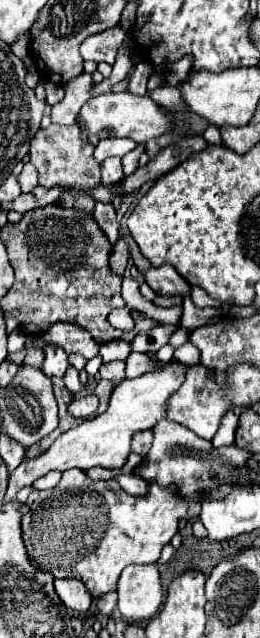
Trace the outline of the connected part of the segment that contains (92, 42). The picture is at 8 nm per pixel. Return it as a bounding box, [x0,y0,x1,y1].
[81,26,123,64]

